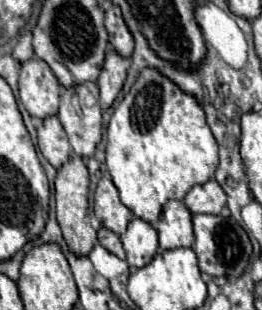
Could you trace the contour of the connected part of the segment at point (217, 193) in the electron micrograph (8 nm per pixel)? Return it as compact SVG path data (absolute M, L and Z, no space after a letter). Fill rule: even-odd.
M211 178L203 184L195 184L187 196L185 196L185 206L193 212L193 214L221 214L225 202L227 202L227 194L223 192L223 188Z

